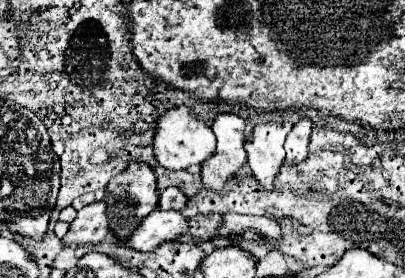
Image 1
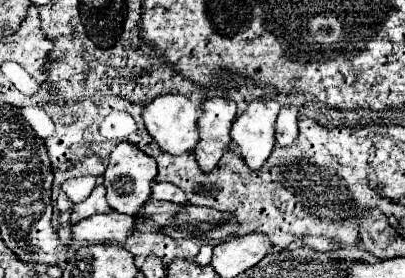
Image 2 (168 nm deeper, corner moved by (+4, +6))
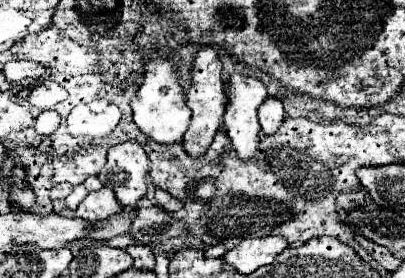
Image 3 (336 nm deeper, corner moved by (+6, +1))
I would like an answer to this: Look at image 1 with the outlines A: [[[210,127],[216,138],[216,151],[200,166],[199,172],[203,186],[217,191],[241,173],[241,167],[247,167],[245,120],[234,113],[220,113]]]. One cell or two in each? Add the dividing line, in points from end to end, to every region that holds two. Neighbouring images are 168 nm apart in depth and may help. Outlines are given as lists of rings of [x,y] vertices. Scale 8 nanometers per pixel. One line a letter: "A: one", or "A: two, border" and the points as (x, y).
A: one

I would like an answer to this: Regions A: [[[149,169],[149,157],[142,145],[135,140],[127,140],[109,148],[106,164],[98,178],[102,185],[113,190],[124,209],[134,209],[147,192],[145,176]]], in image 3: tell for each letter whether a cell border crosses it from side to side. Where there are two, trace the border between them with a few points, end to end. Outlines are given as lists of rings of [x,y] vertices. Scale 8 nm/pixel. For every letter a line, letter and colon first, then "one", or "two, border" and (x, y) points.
A: one

